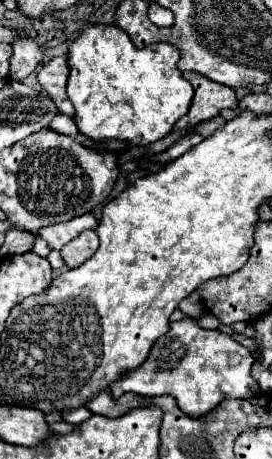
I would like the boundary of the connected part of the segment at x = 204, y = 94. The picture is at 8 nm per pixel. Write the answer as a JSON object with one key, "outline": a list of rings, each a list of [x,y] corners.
{"outline":[[[184,71],[184,77],[192,83],[194,87],[194,101],[190,111],[176,123],[176,131],[184,129],[184,127],[194,127],[200,121],[212,119],[216,117],[222,109],[236,109],[238,107],[238,99],[236,93],[226,87],[220,85],[216,81],[210,81],[208,77],[200,75],[200,73],[192,73],[192,71]]]}

